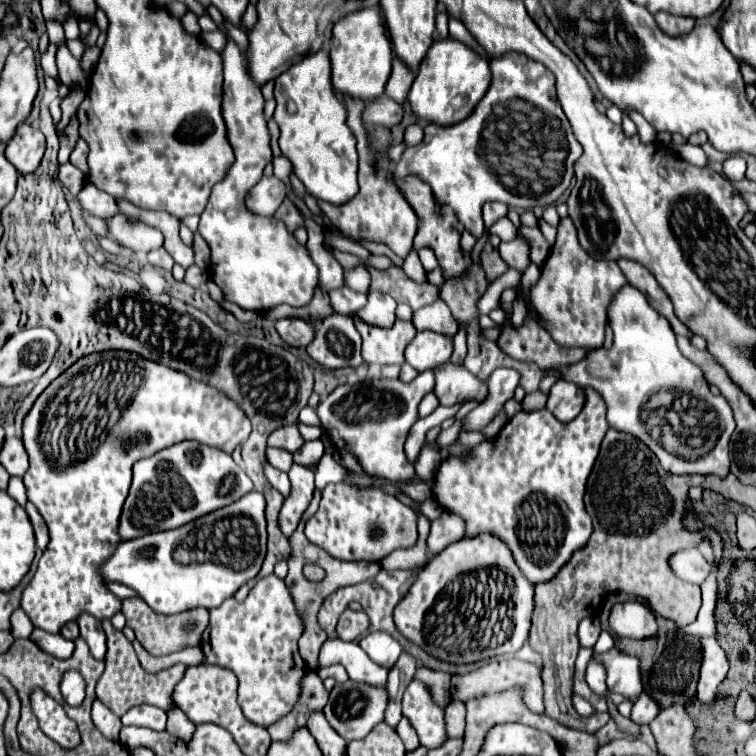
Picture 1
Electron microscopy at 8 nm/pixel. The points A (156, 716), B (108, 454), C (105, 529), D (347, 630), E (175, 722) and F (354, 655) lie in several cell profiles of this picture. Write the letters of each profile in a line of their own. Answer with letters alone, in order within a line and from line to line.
A
B C
D
E
F

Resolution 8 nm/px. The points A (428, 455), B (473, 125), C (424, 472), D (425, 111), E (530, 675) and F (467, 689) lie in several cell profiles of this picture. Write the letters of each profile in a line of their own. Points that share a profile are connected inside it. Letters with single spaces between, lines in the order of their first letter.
A C
B
D
E F

